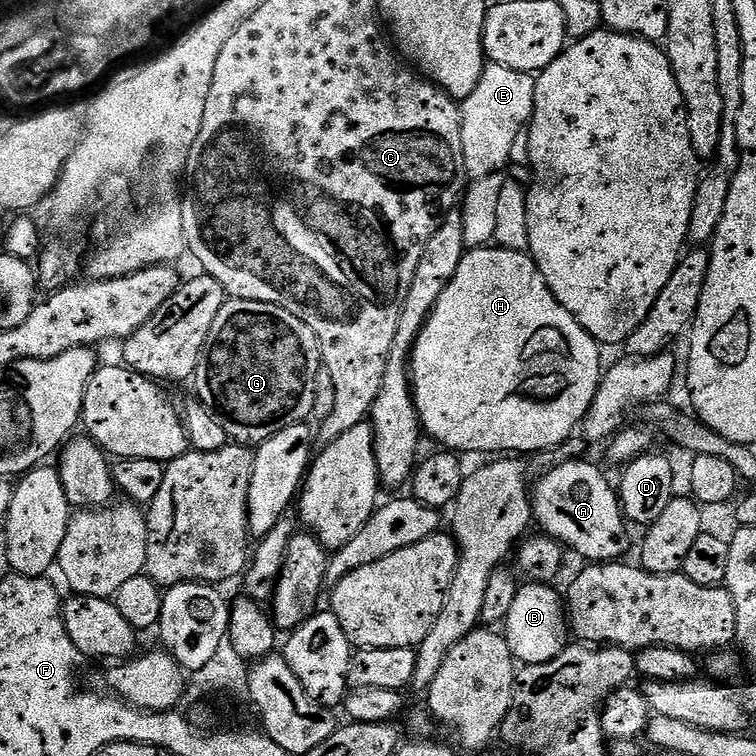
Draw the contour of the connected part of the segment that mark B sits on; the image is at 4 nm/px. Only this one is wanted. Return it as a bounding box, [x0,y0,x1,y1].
[502,582,570,665]

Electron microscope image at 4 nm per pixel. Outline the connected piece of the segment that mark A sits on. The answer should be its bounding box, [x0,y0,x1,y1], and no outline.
[531,458,629,562]

